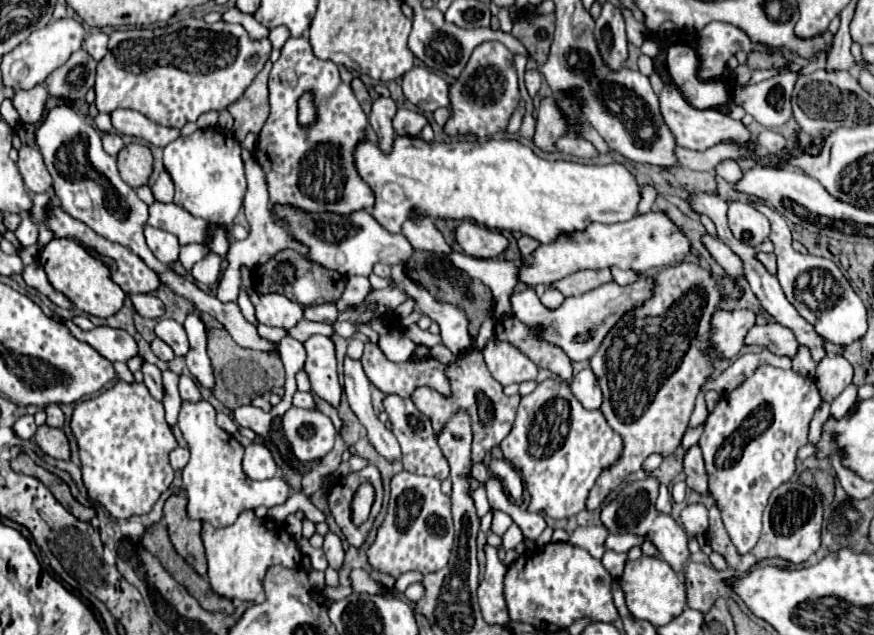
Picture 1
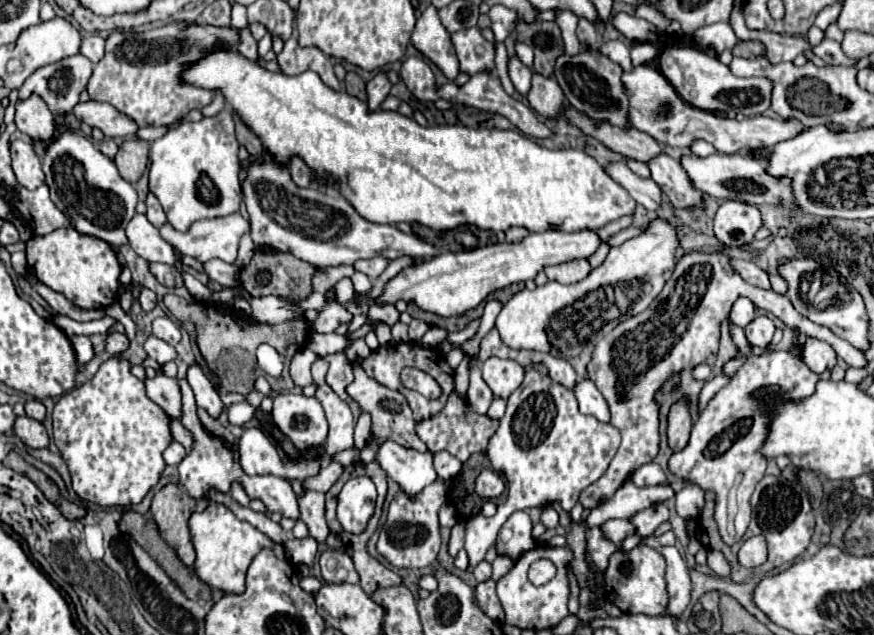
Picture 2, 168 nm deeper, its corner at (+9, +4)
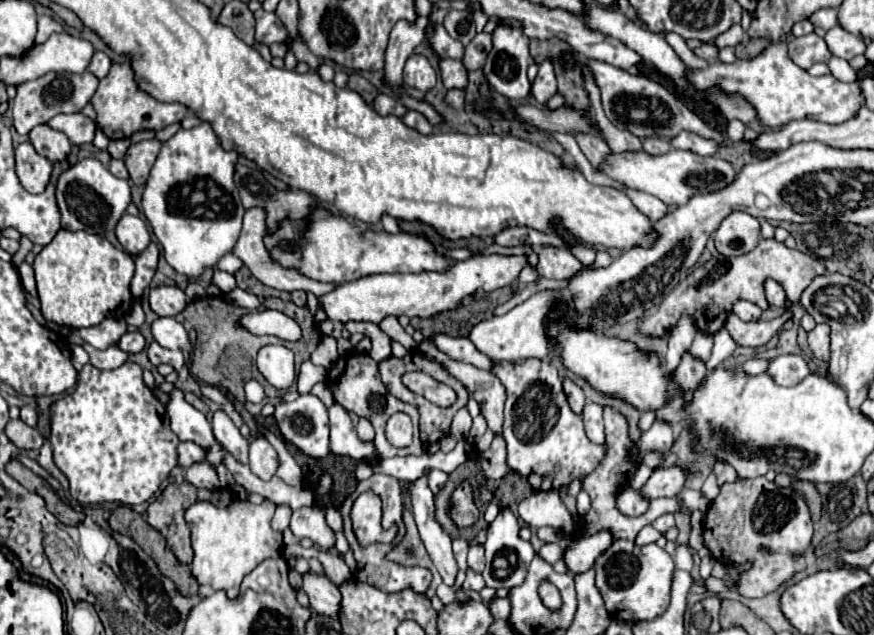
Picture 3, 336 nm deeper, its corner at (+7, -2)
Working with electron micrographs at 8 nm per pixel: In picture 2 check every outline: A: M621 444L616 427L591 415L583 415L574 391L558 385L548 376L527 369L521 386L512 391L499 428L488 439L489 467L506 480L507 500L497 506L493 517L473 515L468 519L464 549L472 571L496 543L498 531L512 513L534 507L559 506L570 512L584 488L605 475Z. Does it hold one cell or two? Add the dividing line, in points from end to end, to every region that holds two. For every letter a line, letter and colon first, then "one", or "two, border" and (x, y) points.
A: one

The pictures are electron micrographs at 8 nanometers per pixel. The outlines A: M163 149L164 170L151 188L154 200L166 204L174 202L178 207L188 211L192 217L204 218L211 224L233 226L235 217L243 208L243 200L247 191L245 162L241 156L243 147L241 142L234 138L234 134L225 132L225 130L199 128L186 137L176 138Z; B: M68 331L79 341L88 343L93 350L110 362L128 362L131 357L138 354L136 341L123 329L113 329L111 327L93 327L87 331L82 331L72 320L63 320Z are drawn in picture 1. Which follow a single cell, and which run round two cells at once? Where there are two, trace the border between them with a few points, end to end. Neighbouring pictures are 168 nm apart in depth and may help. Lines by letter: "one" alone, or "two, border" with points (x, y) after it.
A: two, border (165, 169), (174, 187), (173, 201)
B: one

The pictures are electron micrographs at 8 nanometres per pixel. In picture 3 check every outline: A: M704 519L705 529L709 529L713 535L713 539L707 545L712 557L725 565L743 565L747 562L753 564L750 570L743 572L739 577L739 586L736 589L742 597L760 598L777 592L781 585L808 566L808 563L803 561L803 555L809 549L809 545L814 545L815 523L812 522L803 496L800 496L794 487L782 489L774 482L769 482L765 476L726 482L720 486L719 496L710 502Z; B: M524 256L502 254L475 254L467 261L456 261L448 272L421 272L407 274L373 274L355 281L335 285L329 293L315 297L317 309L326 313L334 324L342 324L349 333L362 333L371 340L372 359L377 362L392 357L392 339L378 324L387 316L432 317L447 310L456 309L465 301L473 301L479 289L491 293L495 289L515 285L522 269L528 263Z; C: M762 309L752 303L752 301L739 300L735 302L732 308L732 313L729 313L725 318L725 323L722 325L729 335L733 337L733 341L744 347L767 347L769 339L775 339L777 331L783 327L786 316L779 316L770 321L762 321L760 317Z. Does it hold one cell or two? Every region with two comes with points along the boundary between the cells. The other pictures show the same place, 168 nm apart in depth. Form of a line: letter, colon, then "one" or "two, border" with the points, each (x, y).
A: one
B: two, border (377, 324), (370, 321), (351, 320), (343, 326)
C: two, border (732, 313), (742, 320), (759, 320)

